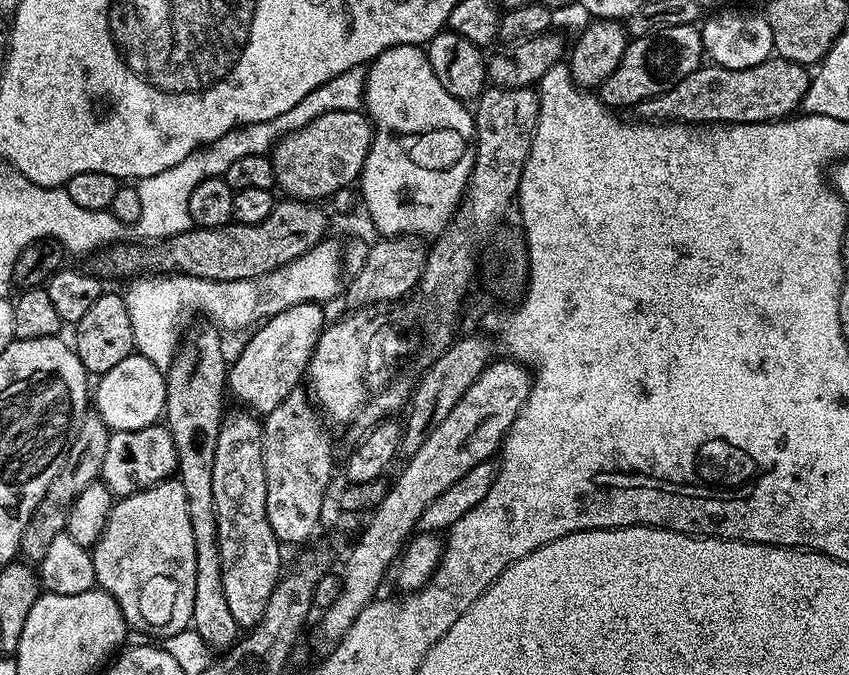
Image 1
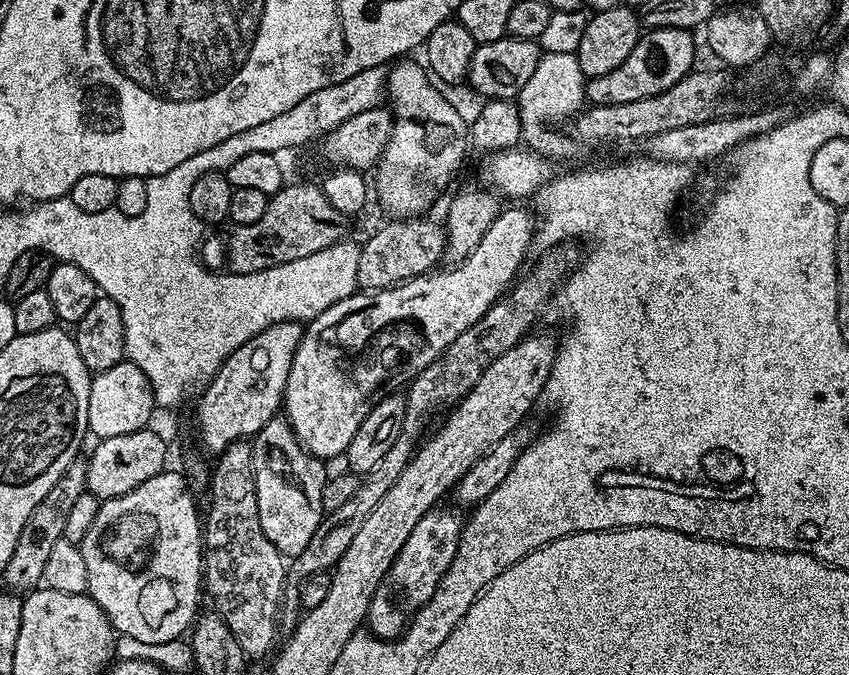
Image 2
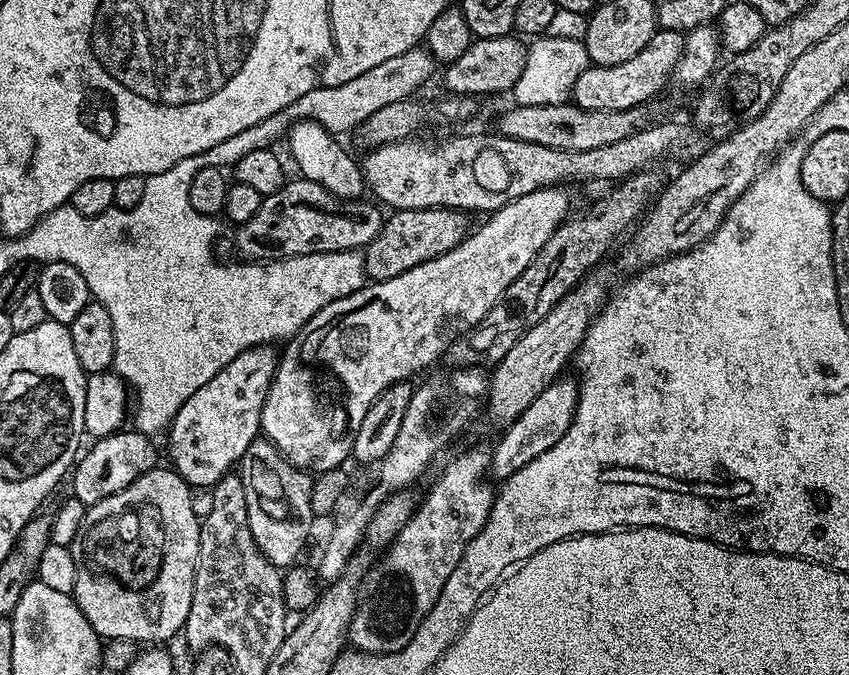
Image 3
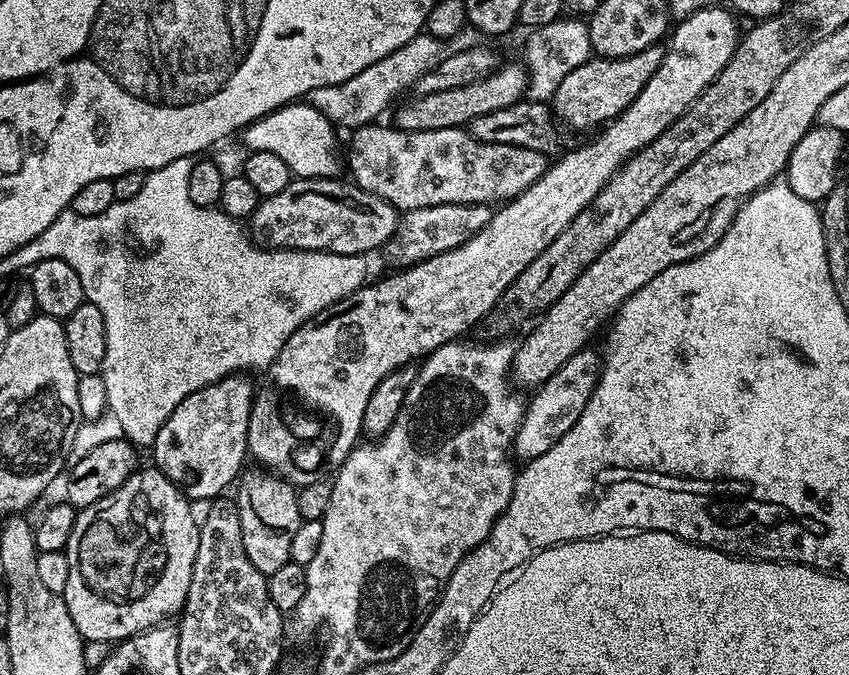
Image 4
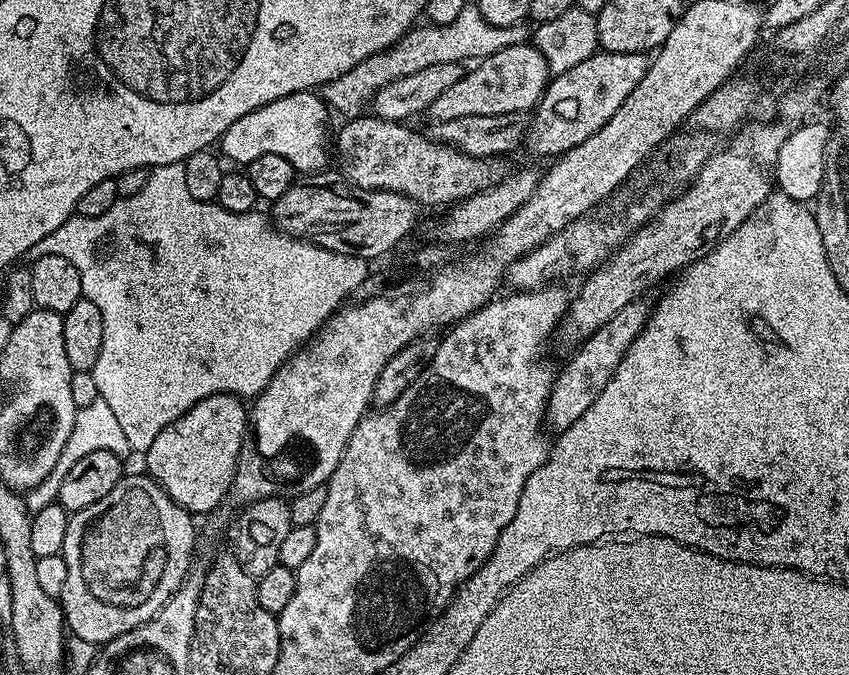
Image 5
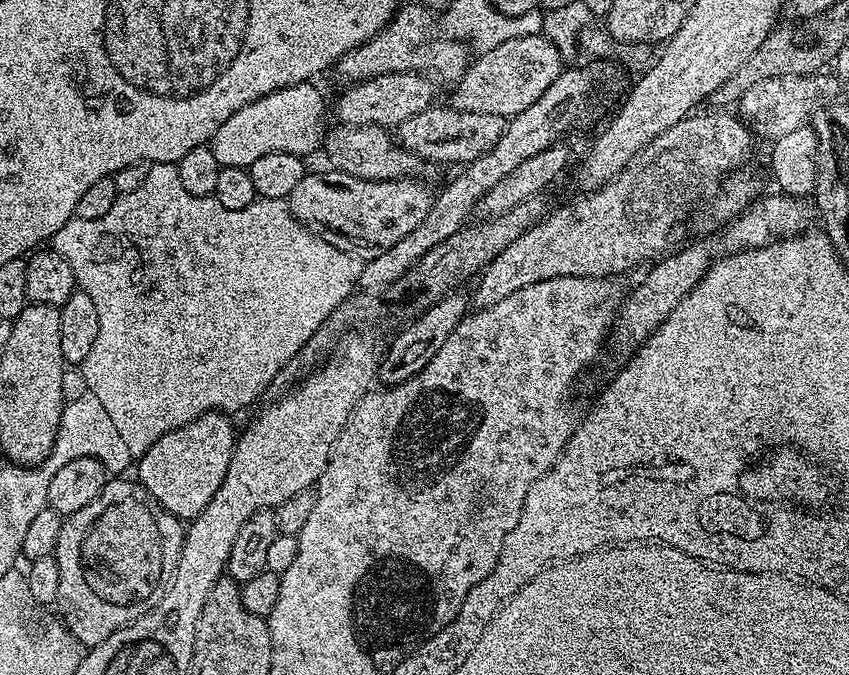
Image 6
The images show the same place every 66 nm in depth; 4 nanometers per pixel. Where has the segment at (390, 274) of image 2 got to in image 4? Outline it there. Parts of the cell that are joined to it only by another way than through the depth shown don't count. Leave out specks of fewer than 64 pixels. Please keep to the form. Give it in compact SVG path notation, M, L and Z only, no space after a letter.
M452 204L410 209L397 219L394 234L385 242L382 255L393 264L393 269L412 268L423 260L470 242L470 238L474 238L482 226L492 221L492 214L493 209L487 204Z

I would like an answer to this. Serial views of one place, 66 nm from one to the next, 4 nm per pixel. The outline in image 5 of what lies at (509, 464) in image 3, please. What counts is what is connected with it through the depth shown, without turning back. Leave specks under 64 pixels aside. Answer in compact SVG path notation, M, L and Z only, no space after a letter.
M639 298L622 306L613 318L600 327L594 334L583 341L578 347L578 351L568 362L568 364L555 375L552 381L552 392L548 396L548 410L546 413L546 424L549 429L553 428L553 433L563 434L567 428L574 426L590 406L594 406L594 401L598 399L598 394L606 390L606 383L613 377L617 366L621 364L625 350L632 344L634 338L644 329L645 323L650 315L650 306Z

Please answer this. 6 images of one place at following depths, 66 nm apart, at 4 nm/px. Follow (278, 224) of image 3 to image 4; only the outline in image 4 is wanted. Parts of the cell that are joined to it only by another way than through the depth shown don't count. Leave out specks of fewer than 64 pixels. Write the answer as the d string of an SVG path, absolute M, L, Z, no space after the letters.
M293 178L286 186L286 190L282 190L279 194L263 197L260 205L254 210L254 214L250 218L250 235L257 245L265 248L293 248L294 250L302 250L303 252L333 252L334 254L346 254L347 256L362 256L372 254L372 251L383 249L384 244L394 234L396 229L396 221L398 219L397 209L388 201L384 201L380 197L376 197L372 193L357 187L352 182L343 184L343 179L333 178L331 180L302 180Z

